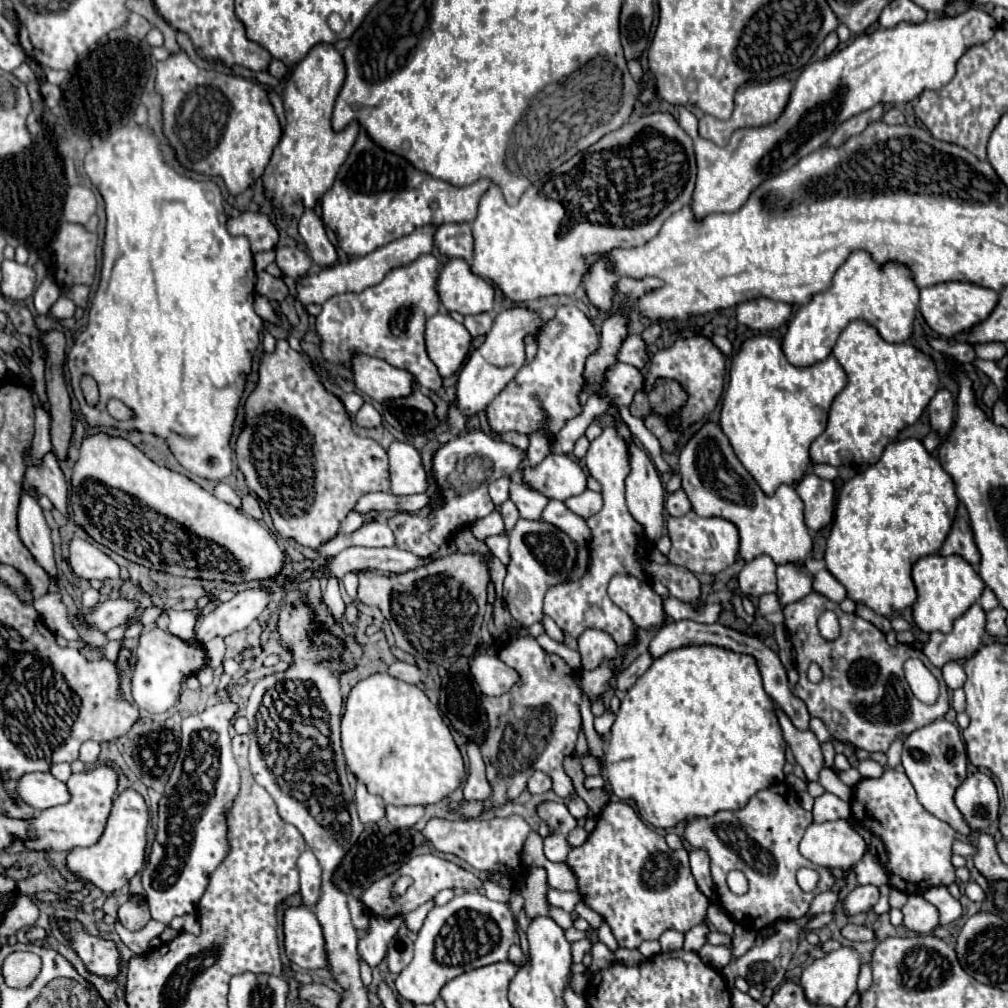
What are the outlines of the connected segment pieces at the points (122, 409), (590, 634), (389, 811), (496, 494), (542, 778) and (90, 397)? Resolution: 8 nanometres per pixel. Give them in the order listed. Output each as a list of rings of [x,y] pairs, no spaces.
[[[118,399],[108,401],[108,413],[110,413],[114,419],[118,419],[118,421],[126,421],[126,419],[132,419],[132,417],[134,417],[132,409],[126,407],[126,405],[124,405],[122,401],[118,401]]]
[[[586,629],[578,637],[578,651],[582,655],[582,669],[594,669],[602,659],[612,659],[618,655],[618,645],[610,633],[602,629]]]
[[[388,805],[386,807],[386,819],[400,829],[410,829],[414,827],[424,815],[424,807],[422,805],[412,805],[412,807],[394,807]]]
[[[500,477],[490,483],[490,497],[496,505],[502,505],[510,497],[510,477]]]
[[[536,771],[530,779],[528,779],[528,791],[530,793],[546,793],[548,789],[552,789],[552,779],[542,773],[542,771]]]
[[[86,375],[86,377],[82,379],[82,393],[84,393],[86,403],[88,403],[90,407],[94,407],[94,405],[98,403],[98,385],[96,385],[96,381],[94,381],[90,375]]]

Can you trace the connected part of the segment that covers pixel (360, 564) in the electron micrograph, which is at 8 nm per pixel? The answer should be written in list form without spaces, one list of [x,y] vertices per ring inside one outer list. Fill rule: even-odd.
[[[348,547],[338,553],[326,571],[342,579],[348,571],[364,571],[364,569],[382,569],[388,573],[406,573],[410,569],[418,569],[420,565],[428,565],[428,559],[418,559],[416,555],[390,547],[390,549],[372,549],[372,547]]]

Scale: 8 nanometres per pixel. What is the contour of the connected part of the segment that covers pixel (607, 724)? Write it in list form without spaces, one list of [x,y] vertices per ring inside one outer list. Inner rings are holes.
[[[606,711],[602,717],[596,717],[596,719],[594,719],[594,727],[596,727],[598,735],[602,737],[604,745],[606,745],[606,741],[608,741],[608,737],[610,737],[610,727],[612,727],[612,723],[614,723],[614,713],[612,713],[612,711]]]

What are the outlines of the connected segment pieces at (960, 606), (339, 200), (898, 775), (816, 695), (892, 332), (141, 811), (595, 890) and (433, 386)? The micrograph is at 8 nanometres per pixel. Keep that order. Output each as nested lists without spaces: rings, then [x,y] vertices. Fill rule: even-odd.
[[[960,555],[922,557],[912,567],[912,579],[918,593],[918,599],[912,605],[912,619],[916,627],[924,633],[934,633],[934,631],[950,633],[954,621],[962,617],[970,609],[970,605],[974,605],[980,599],[984,591],[984,583],[980,575]]]
[[[360,129],[360,135],[338,169],[332,187],[322,195],[322,221],[336,233],[338,245],[350,257],[364,257],[428,223],[474,221],[478,201],[488,191],[490,183],[490,179],[478,179],[476,183],[456,187],[434,179],[428,173],[414,169],[404,157],[376,145],[368,133]]]
[[[884,769],[878,779],[860,779],[854,787],[850,809],[854,819],[882,841],[888,853],[884,871],[890,887],[908,895],[922,895],[928,887],[948,887],[956,881],[954,867],[950,863],[956,831],[920,805],[910,779],[906,779],[902,771]]]
[[[816,591],[800,601],[784,605],[784,617],[788,637],[796,651],[796,671],[800,675],[800,681],[794,687],[794,695],[806,703],[812,717],[820,717],[824,721],[836,741],[852,743],[856,749],[864,749],[868,753],[886,751],[898,733],[912,733],[914,729],[920,729],[946,715],[950,697],[948,687],[942,679],[942,671],[934,667],[928,657],[914,645],[888,645],[884,633],[878,631],[872,623],[856,615],[846,615],[834,601]],[[826,609],[838,613],[840,625],[844,629],[840,639],[834,643],[822,639],[816,627],[820,613]],[[910,657],[920,659],[938,679],[940,697],[936,705],[924,705],[912,695],[910,685],[904,677],[904,661]],[[810,663],[820,665],[824,673],[820,683],[808,681],[806,671]]]
[[[856,251],[836,271],[832,287],[828,291],[824,291],[824,293],[814,295],[810,303],[802,305],[796,311],[796,315],[792,317],[792,321],[788,325],[788,331],[786,331],[784,339],[782,339],[784,355],[788,357],[788,361],[792,365],[800,365],[800,367],[824,361],[832,353],[832,347],[834,347],[838,335],[844,331],[844,327],[850,321],[856,321],[856,319],[862,319],[862,321],[868,321],[870,325],[874,325],[888,343],[902,343],[912,335],[912,323],[914,323],[914,317],[916,317],[916,307],[918,307],[918,287],[914,283],[912,271],[906,265],[894,263],[894,261],[878,263],[878,261],[874,261],[870,257],[870,253]]]
[[[124,789],[112,805],[112,813],[108,817],[108,825],[104,835],[94,847],[76,847],[68,855],[68,869],[100,887],[104,893],[114,893],[128,885],[128,881],[144,869],[144,855],[146,855],[146,829],[148,829],[148,807],[142,795],[134,789]]]
[[[610,801],[600,813],[586,843],[568,855],[568,867],[578,879],[582,901],[604,917],[620,947],[636,949],[646,939],[658,939],[668,929],[688,931],[706,919],[710,905],[690,873],[688,851],[670,849],[662,835],[650,829],[624,801]]]
[[[428,253],[408,265],[392,269],[390,273],[386,273],[386,277],[378,285],[368,287],[362,293],[342,293],[342,295],[330,297],[322,305],[322,313],[316,317],[316,331],[322,337],[324,357],[328,361],[342,361],[344,365],[348,365],[350,353],[360,351],[360,353],[384,359],[392,367],[412,373],[414,381],[422,389],[438,391],[442,387],[442,377],[440,377],[436,365],[430,361],[430,357],[426,353],[426,345],[424,345],[424,323],[428,317],[432,317],[440,311],[440,297],[438,297],[436,283],[438,283],[438,259],[432,253]]]

